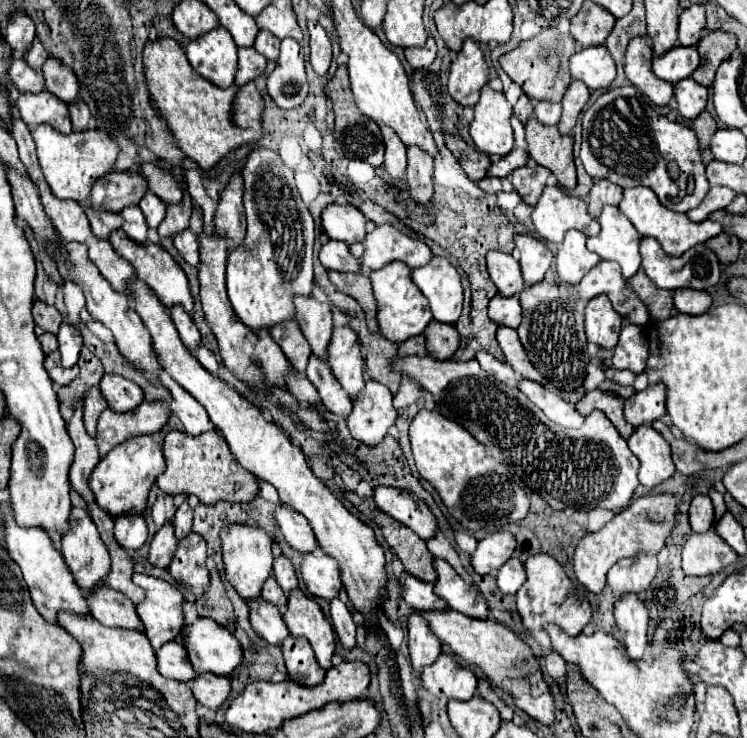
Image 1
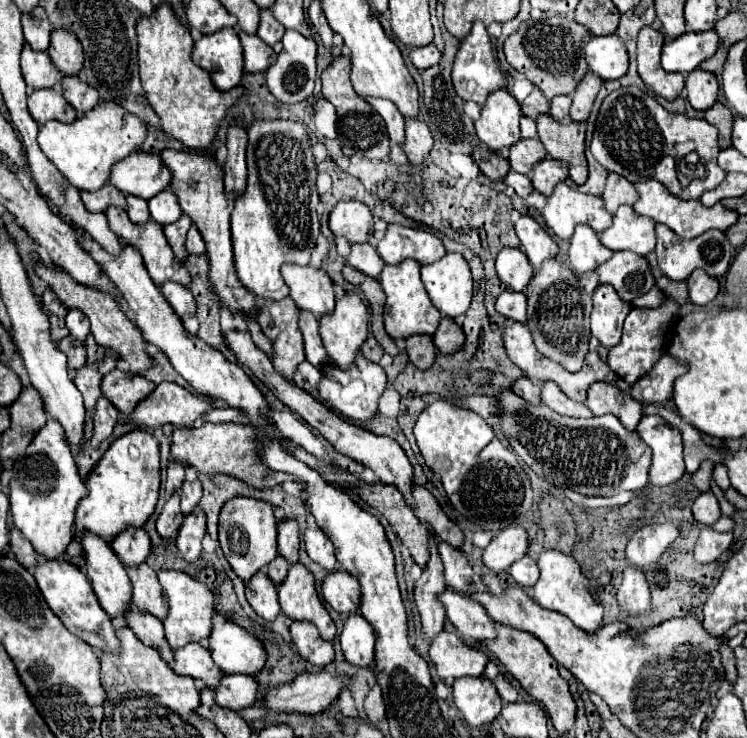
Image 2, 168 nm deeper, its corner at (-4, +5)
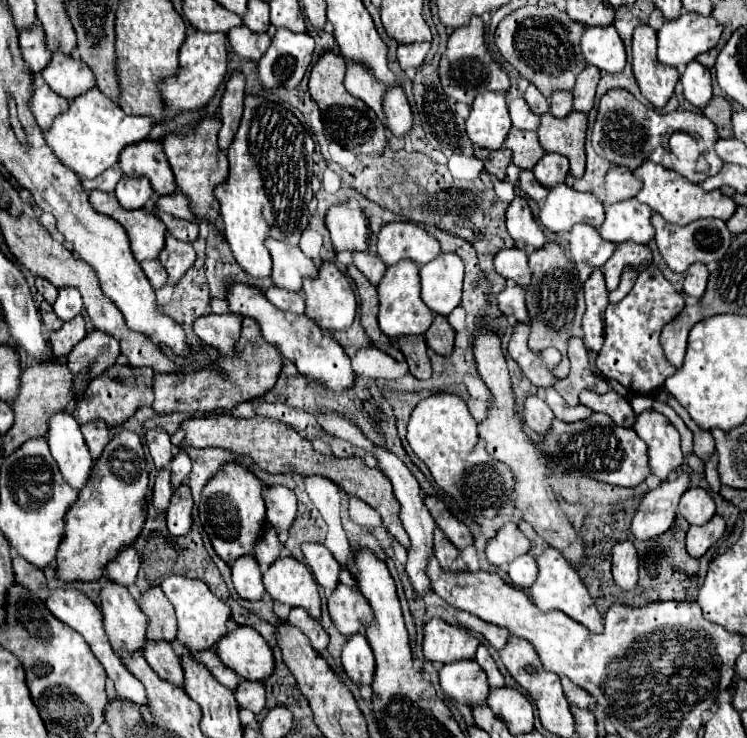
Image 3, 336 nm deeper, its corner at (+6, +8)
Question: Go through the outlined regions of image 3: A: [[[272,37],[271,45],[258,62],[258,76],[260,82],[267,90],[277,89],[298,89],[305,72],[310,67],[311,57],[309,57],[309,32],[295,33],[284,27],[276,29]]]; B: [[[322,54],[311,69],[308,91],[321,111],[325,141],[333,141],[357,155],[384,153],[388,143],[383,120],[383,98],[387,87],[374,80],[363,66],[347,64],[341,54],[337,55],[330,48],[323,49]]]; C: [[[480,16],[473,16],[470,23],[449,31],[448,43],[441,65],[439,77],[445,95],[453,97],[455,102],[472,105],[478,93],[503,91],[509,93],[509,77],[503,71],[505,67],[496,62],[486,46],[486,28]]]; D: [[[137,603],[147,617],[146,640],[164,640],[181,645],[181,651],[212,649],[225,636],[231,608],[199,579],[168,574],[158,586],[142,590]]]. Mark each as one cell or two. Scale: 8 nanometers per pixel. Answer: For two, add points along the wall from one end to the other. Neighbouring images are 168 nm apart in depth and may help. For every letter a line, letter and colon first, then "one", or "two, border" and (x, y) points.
A: one
B: two, border (348, 64), (344, 74), (344, 87), (356, 98), (362, 100), (382, 119)
C: one
D: two, border (159, 585), (164, 596), (173, 607), (177, 626), (174, 642)

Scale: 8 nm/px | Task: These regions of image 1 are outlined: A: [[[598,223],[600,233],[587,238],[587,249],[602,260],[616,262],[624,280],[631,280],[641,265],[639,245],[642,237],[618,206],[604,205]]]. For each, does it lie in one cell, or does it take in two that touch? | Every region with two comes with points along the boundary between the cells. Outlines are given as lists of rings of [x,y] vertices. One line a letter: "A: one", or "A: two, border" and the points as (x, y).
A: one

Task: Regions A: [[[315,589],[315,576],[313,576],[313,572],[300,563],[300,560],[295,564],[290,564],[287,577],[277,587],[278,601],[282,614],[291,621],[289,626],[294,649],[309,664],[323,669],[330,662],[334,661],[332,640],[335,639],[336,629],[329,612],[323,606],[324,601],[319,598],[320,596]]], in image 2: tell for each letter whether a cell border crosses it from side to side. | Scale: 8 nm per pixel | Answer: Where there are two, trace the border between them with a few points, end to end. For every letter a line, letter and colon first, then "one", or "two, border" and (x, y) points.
A: two, border (291, 621), (295, 619), (309, 620), (325, 639), (331, 641)

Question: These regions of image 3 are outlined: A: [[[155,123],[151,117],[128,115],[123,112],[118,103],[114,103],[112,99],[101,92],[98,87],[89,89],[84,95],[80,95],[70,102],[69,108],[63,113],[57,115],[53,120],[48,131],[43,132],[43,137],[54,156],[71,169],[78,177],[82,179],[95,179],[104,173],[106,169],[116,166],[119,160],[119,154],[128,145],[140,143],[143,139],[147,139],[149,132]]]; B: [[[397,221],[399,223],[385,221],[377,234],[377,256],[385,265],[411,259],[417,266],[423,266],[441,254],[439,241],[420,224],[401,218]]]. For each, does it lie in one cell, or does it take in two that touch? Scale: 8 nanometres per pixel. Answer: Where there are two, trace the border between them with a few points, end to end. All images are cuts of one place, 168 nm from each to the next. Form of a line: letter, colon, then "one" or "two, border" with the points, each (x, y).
A: one
B: one

